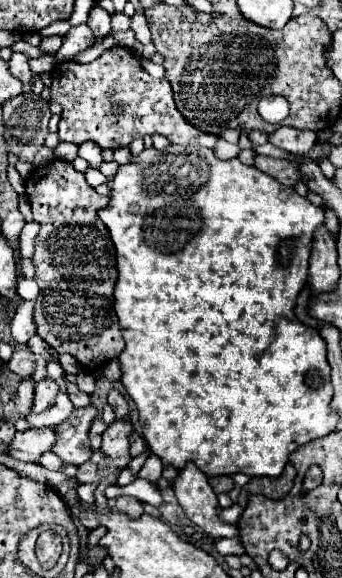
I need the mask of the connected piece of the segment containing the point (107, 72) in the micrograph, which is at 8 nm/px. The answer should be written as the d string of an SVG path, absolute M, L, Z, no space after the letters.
M108 48L90 64L58 62L52 70L50 102L62 104L64 112L58 136L64 142L96 142L100 148L122 148L136 138L162 134L172 144L196 144L214 148L218 136L192 126L176 108L172 86L166 78L152 78L132 56L130 48Z

